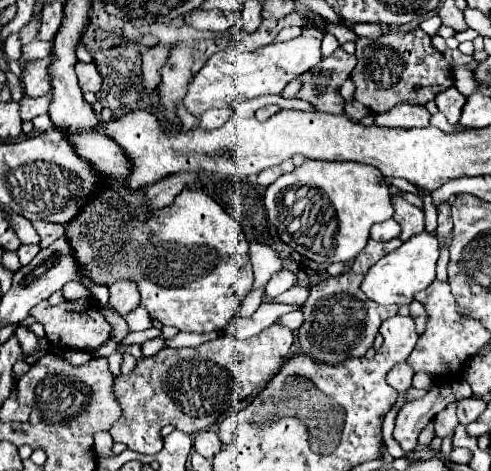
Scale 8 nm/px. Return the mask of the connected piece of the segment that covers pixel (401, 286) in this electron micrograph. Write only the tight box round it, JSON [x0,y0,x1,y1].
[361,234,439,306]

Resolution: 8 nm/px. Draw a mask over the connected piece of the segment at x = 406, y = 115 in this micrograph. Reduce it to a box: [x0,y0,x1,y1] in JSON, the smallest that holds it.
[375,102,429,128]

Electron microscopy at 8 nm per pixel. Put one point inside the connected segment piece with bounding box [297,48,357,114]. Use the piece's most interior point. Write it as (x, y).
(321, 85)

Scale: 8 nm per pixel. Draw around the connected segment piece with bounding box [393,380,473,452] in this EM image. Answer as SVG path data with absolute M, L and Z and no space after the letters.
M465 380L453 384L434 385L423 398L403 404L395 418L393 438L405 452L415 450L419 432L435 418L435 414L439 414L449 402L469 398L471 394L473 392L469 390L469 384Z

